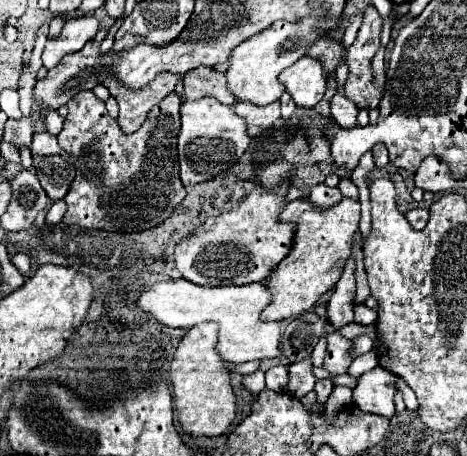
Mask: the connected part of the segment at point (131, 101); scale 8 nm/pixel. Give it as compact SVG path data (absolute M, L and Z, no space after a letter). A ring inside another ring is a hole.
M161 73L151 83L147 83L145 87L141 87L137 91L125 87L115 75L103 75L99 79L99 83L105 85L119 103L117 121L119 121L121 131L135 133L141 127L149 107L157 105L161 99L165 99L169 93L173 93L179 79L181 79L179 75Z

